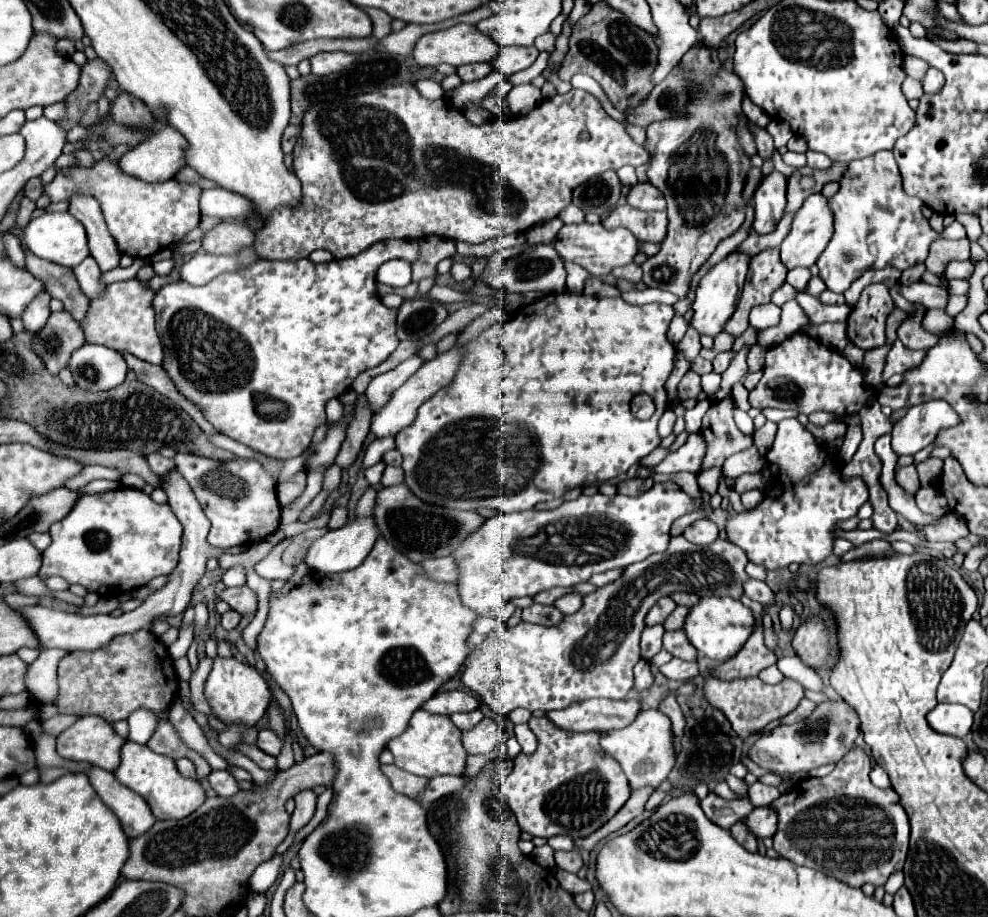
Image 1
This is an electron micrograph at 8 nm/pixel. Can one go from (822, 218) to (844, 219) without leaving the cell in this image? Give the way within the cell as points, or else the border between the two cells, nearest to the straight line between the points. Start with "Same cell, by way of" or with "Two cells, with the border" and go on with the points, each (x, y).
Two cells, with the border (816, 264), (821, 252), (827, 247), (834, 232), (834, 216), (829, 204), (830, 199)

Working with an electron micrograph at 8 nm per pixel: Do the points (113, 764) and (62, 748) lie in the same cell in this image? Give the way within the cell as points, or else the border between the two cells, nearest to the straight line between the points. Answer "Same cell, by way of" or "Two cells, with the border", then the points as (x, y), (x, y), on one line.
Same cell, by way of (87, 753)

